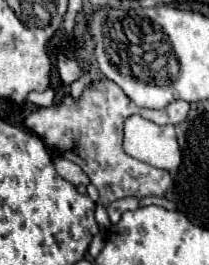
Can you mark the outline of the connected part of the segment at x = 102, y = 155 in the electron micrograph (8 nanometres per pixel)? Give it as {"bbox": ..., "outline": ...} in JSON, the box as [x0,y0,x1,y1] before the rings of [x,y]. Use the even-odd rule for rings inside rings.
{"bbox":[25,82,189,205],"outline":[[[92,82],[89,85],[89,93],[81,95],[81,101],[73,101],[71,97],[65,97],[61,105],[53,107],[41,107],[39,111],[33,111],[25,117],[25,127],[31,129],[35,135],[39,135],[47,145],[57,147],[65,159],[71,159],[77,163],[91,179],[91,183],[99,189],[99,199],[103,205],[113,203],[117,199],[125,197],[147,197],[147,195],[165,195],[165,191],[171,185],[171,175],[163,169],[151,167],[143,161],[137,161],[129,157],[123,151],[123,123],[131,115],[141,115],[155,123],[169,123],[177,125],[187,117],[189,103],[173,101],[165,109],[153,111],[153,109],[141,109],[137,107],[121,89],[115,87],[115,83]]]}

